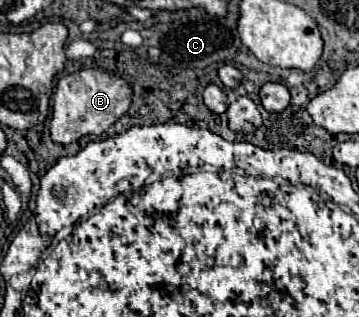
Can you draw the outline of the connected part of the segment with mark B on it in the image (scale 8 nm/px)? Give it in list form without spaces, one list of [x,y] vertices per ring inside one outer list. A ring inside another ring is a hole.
[[[81,69],[57,81],[53,93],[51,139],[55,143],[73,143],[83,135],[101,135],[109,125],[127,113],[131,105],[131,87],[121,79],[101,69]]]

